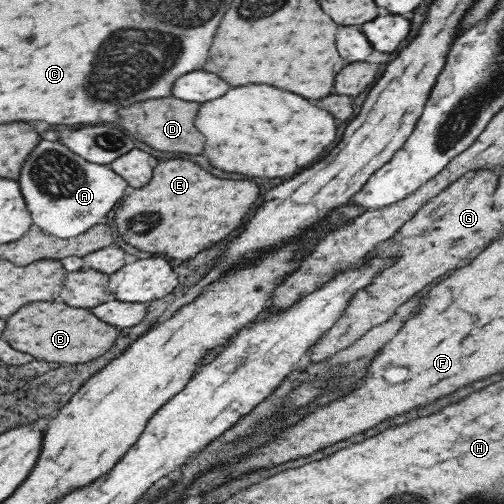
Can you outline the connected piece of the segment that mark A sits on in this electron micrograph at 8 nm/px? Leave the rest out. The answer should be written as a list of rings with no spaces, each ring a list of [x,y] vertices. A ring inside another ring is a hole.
[[[40,142],[22,168],[20,190],[30,208],[33,224],[52,237],[72,238],[104,222],[108,212],[124,198],[128,184],[108,166],[88,164],[58,142]]]

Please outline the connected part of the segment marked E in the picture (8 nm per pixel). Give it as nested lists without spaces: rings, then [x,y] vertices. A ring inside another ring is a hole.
[[[168,160],[168,162],[160,162],[160,166],[154,170],[152,182],[140,190],[134,190],[124,204],[115,212],[116,218],[112,218],[112,224],[116,224],[116,228],[134,248],[142,250],[142,252],[154,252],[154,254],[166,254],[178,260],[190,260],[194,256],[198,256],[202,250],[212,248],[214,244],[222,242],[224,238],[228,238],[236,228],[242,226],[244,218],[250,212],[250,206],[254,204],[254,200],[258,198],[258,186],[252,182],[234,182],[234,180],[220,180],[214,178],[212,174],[204,172],[198,164],[188,162],[188,160]],[[144,216],[158,216],[158,226],[154,226],[152,230],[146,230],[146,222],[148,218]]]

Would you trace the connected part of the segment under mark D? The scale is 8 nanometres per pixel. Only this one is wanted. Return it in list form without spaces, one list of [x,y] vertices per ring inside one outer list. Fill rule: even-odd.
[[[158,98],[134,104],[126,110],[120,110],[120,126],[126,128],[140,142],[152,146],[160,152],[186,152],[186,154],[202,154],[204,136],[194,128],[194,116],[200,104],[180,102],[178,98]]]

